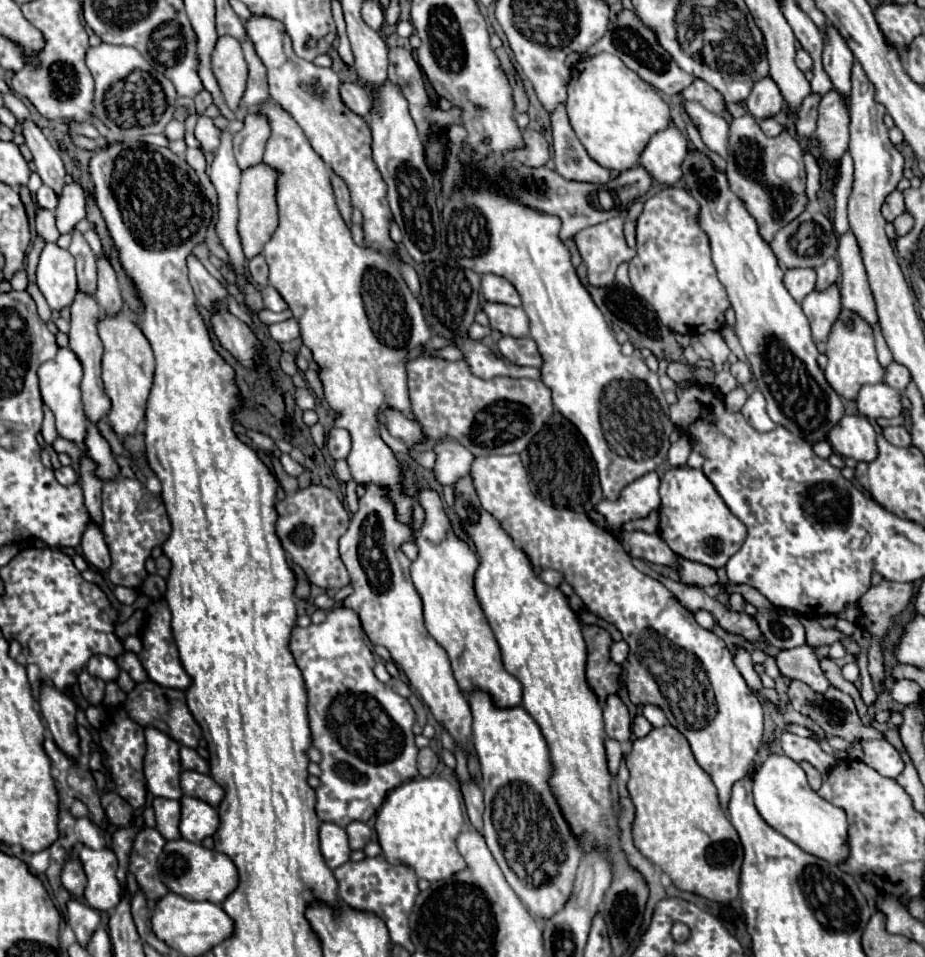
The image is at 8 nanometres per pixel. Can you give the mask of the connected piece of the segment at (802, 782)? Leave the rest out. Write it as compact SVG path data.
M770 753L764 763L754 767L752 783L754 783L754 805L770 827L788 837L806 853L816 855L828 863L840 863L842 859L846 859L848 855L846 813L840 807L830 805L828 801L818 797L816 791L810 789L806 773L798 763L794 763L786 755Z

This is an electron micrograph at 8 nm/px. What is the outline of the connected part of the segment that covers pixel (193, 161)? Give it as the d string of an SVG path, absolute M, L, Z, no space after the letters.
M188 147L186 153L184 153L184 157L186 157L188 165L192 165L192 167L198 171L200 183L202 183L202 185L208 185L210 179L208 179L208 173L206 173L206 157L204 157L202 149L192 149L192 147Z

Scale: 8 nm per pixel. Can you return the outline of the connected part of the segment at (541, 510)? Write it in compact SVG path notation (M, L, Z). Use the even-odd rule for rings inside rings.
M520 453L476 457L470 475L480 505L498 519L502 529L512 537L514 545L526 553L532 567L560 571L564 575L564 581L572 585L574 593L582 599L588 611L608 621L622 633L622 639L630 647L626 667L626 689L630 701L634 705L656 705L666 713L670 725L674 725L688 739L698 765L712 777L722 809L728 809L734 783L748 775L762 745L764 709L758 695L746 685L734 667L726 643L716 633L700 627L694 615L682 607L680 601L662 583L640 573L632 565L632 557L624 551L616 535L592 523L586 513L576 513L572 509L554 509L540 501L530 491L528 473L524 469ZM680 697L686 697L686 707L678 707Z

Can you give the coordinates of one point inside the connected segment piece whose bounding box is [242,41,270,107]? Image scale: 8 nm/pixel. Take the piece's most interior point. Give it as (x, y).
(256, 93)

